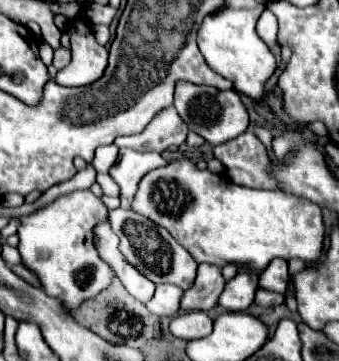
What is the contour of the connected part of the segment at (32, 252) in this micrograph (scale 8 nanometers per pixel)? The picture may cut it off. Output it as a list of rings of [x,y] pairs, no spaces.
[[[91,190],[61,196],[47,208],[21,218],[17,250],[25,266],[41,280],[43,290],[49,296],[59,296],[59,300],[67,304],[67,310],[77,308],[83,300],[99,294],[111,284],[111,268],[93,246],[93,228],[107,218],[105,204]]]

